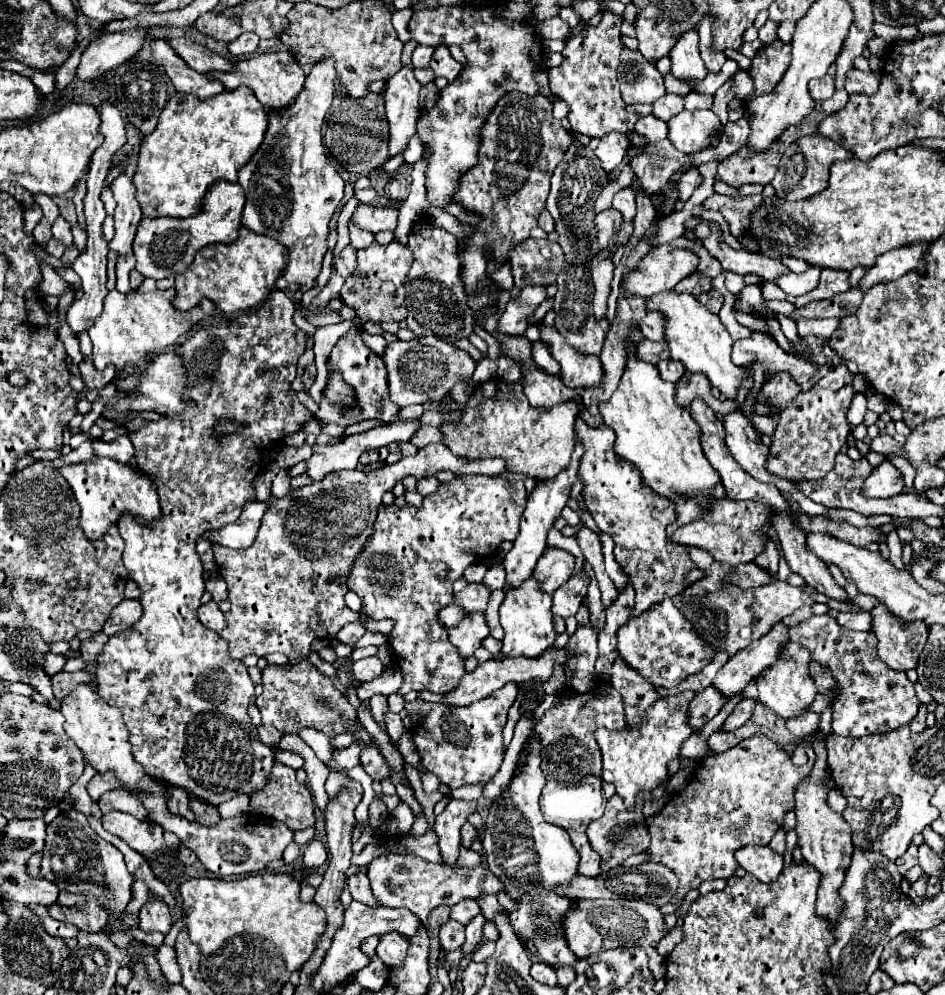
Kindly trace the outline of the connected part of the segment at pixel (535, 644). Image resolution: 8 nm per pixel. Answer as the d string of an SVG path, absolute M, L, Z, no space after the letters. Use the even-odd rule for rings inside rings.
M532 577L526 579L518 589L506 591L506 599L500 605L500 625L506 631L504 645L502 645L502 655L504 657L540 657L546 649L552 647L556 639L556 631L552 625L552 597L540 591L538 581Z

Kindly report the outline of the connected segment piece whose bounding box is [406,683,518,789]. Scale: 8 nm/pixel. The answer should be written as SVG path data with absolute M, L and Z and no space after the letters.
M506 683L494 695L468 707L446 707L440 703L424 703L420 699L408 703L408 713L420 711L424 717L422 725L414 731L414 743L420 753L420 763L450 789L468 783L488 783L502 765L502 729L506 725L506 713L514 705L516 697L518 685Z

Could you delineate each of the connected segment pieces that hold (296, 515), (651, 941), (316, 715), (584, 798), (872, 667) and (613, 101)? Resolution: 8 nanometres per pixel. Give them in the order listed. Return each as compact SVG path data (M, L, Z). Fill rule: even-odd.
M430 443L424 449L420 449L414 457L402 457L394 465L384 465L366 473L358 469L334 473L318 483L290 491L290 495L276 499L272 507L266 509L266 517L262 517L262 525L258 529L254 545L250 545L248 549L234 551L222 545L214 545L214 559L220 577L228 585L228 601L232 603L232 609L226 613L228 627L220 633L228 641L230 657L240 661L246 655L264 657L266 653L284 653L288 659L308 659L310 643L316 637L334 639L346 623L356 621L360 613L350 611L344 603L344 595L348 593L346 575L352 569L358 553L364 549L368 535L372 533L382 495L386 491L392 491L396 481L404 479L406 475L422 479L428 475L436 475L444 469L456 475L502 475L506 473L506 463L502 459L470 461L466 457L454 455L444 443Z
M576 899L574 909L570 909L562 921L562 929L566 933L570 951L576 951L578 959L612 947L640 945L650 957L650 971L654 977L664 979L664 959L656 953L654 947L666 935L666 925L664 915L656 905L650 905L642 899Z
M300 661L290 669L268 665L262 671L262 695L256 697L256 707L260 709L262 723L274 725L284 733L298 733L300 727L314 727L328 737L348 731L348 723L354 721L356 709L348 703L348 699L332 685L332 681L316 671L310 661ZM326 699L326 703L320 703Z
M612 687L610 691L592 691L576 695L566 691L566 699L558 707L550 707L544 717L532 729L534 735L542 739L542 771L546 775L546 785L542 789L542 813L548 823L558 823L570 835L574 849L580 855L578 873L580 875L600 875L600 857L590 847L586 837L586 827L590 821L600 819L604 813L602 795L602 753L594 739L594 729L624 729L626 715L620 693Z
M812 615L808 621L790 629L790 639L802 643L812 653L814 661L820 661L832 671L838 683L840 695L834 701L834 709L832 709L832 733L844 735L844 737L864 737L874 733L886 733L890 729L908 725L916 717L920 701L916 697L914 685L906 679L906 673L894 671L880 661L880 657L876 655L876 637L872 631L868 633L848 631L848 629L842 629L836 623L836 619L832 619L830 615Z
M604 11L602 15L604 17L596 27L584 27L578 35L570 37L566 41L566 47L562 49L564 61L558 67L548 69L552 93L556 93L570 107L568 121L572 131L596 139L612 131L630 133L634 131L634 123L640 117L652 113L650 104L626 105L622 101L616 77L622 51L622 41L620 41L622 17L616 17L610 11Z

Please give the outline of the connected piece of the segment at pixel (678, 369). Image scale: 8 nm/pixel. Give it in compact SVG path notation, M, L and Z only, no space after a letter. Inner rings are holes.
M672 359L670 361L660 361L658 369L660 369L660 377L664 381L672 381L672 383L676 383L684 375L684 371L686 371L686 369L682 369L682 363L676 363L676 367L674 367Z

